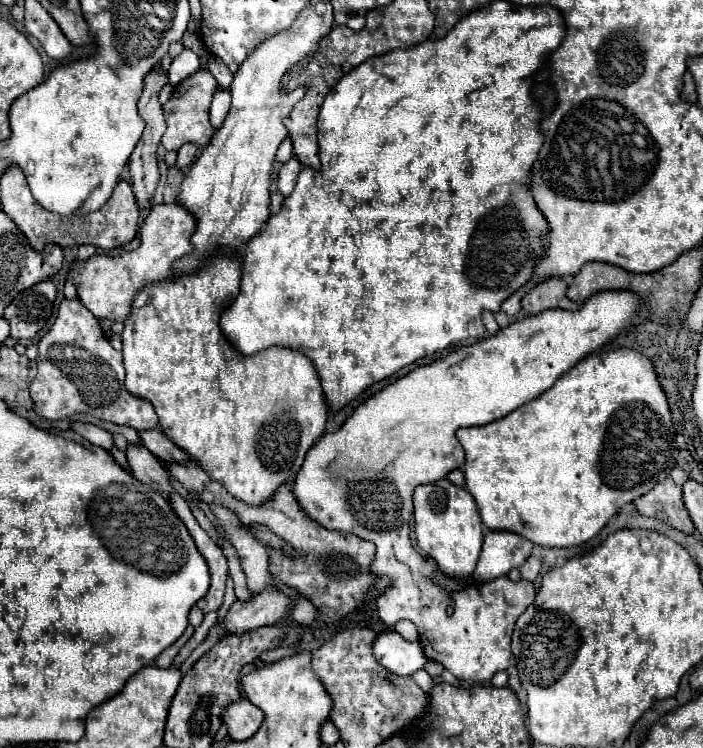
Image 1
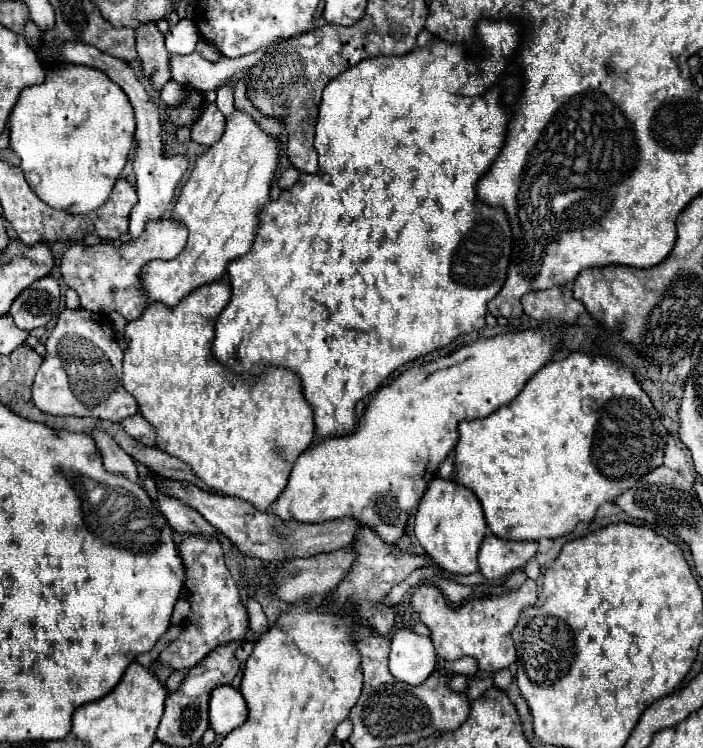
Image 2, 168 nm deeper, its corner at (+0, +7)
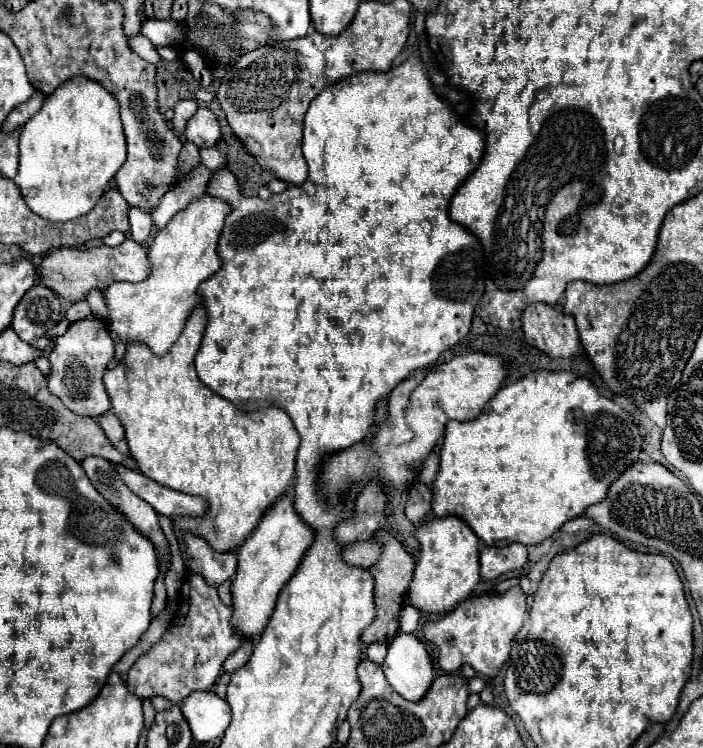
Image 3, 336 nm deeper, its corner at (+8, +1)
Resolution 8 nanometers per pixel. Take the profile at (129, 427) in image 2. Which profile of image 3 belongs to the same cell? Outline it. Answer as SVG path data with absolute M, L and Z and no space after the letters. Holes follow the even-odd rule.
M104 413L104 415L98 419L98 423L100 423L100 427L104 429L104 433L108 435L110 443L112 443L120 453L128 455L130 449L128 449L128 443L126 443L126 439L124 439L126 435L124 435L124 427L122 427L120 419L118 419L114 413Z

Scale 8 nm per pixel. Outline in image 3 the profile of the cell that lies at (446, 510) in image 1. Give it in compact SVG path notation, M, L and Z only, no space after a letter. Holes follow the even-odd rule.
M428 515L422 523L418 523L414 535L420 543L420 559L416 563L414 579L406 593L410 605L428 613L442 613L454 609L476 589L480 581L476 533L456 515Z

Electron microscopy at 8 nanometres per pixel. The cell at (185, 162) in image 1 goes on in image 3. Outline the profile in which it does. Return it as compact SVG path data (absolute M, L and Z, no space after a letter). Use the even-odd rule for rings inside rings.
M198 107L194 117L186 123L186 141L194 143L198 149L214 147L220 139L220 123L214 117L214 113L206 107Z

